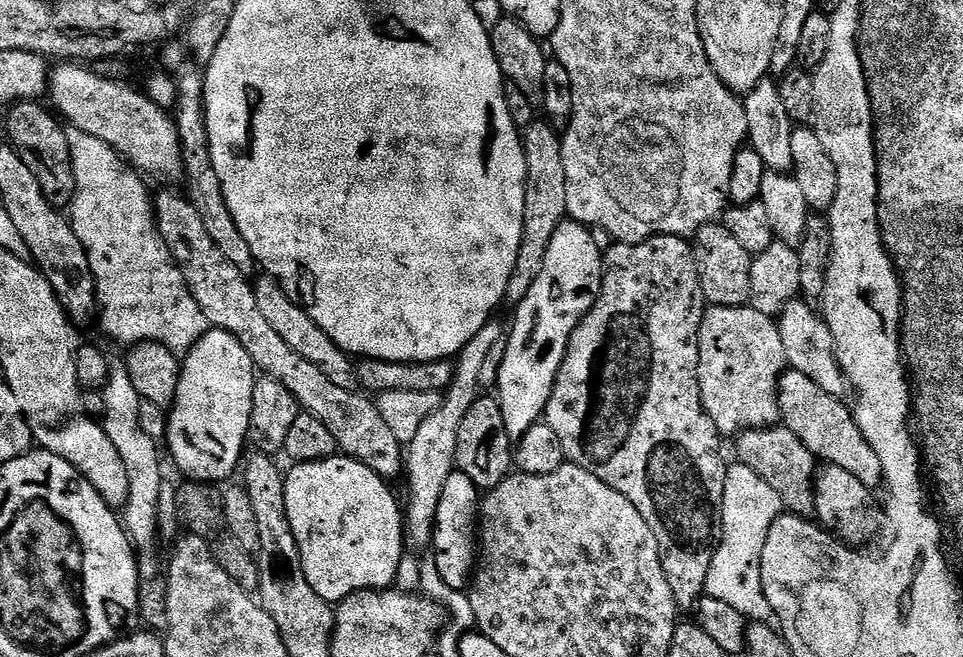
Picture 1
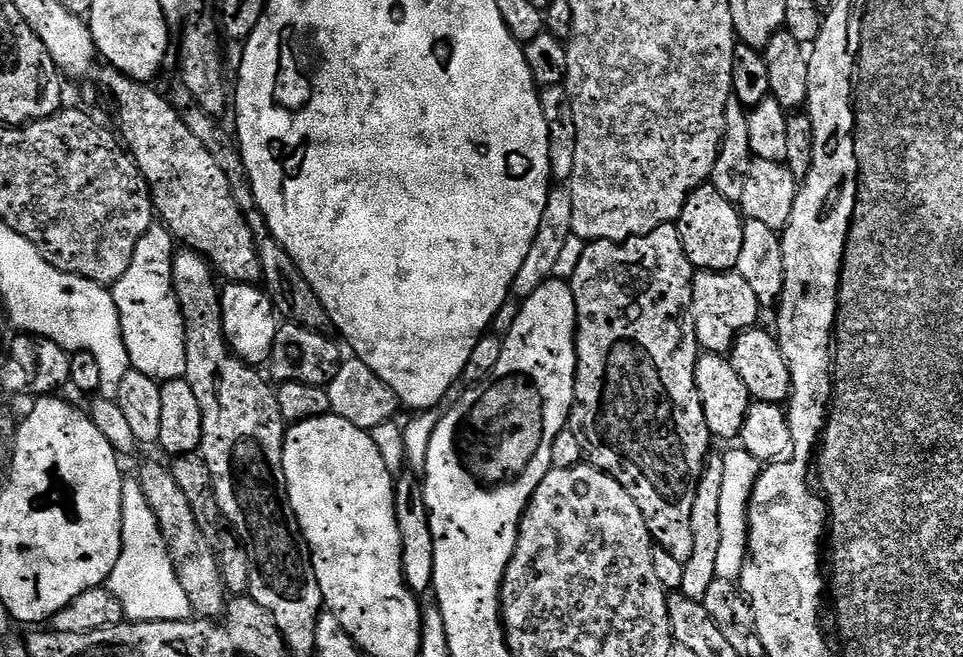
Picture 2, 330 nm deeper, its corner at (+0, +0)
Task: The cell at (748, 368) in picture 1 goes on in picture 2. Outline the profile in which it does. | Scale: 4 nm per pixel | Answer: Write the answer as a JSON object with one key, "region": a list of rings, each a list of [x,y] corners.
{"region":[[[697,271],[692,278],[692,317],[696,323],[696,341],[708,354],[731,353],[734,342],[749,328],[757,327],[762,302],[739,272]]]}

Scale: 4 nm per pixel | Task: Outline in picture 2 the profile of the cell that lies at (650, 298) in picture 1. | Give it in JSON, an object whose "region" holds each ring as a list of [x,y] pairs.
{"region":[[[676,224],[658,226],[648,236],[634,236],[630,240],[617,242],[614,240],[594,240],[583,245],[580,257],[576,260],[576,269],[570,275],[572,293],[576,303],[576,381],[574,382],[574,402],[572,412],[568,416],[567,427],[582,442],[584,460],[592,467],[610,474],[634,498],[638,510],[642,510],[642,518],[646,518],[646,526],[650,530],[653,541],[659,547],[678,558],[684,564],[694,554],[694,530],[692,515],[694,514],[694,498],[698,490],[700,476],[704,472],[705,463],[710,455],[708,447],[714,444],[712,431],[706,426],[706,414],[702,410],[702,402],[696,385],[696,362],[702,355],[700,343],[696,341],[696,323],[692,317],[692,278],[694,269],[686,258],[686,250],[682,246],[680,230]]]}

